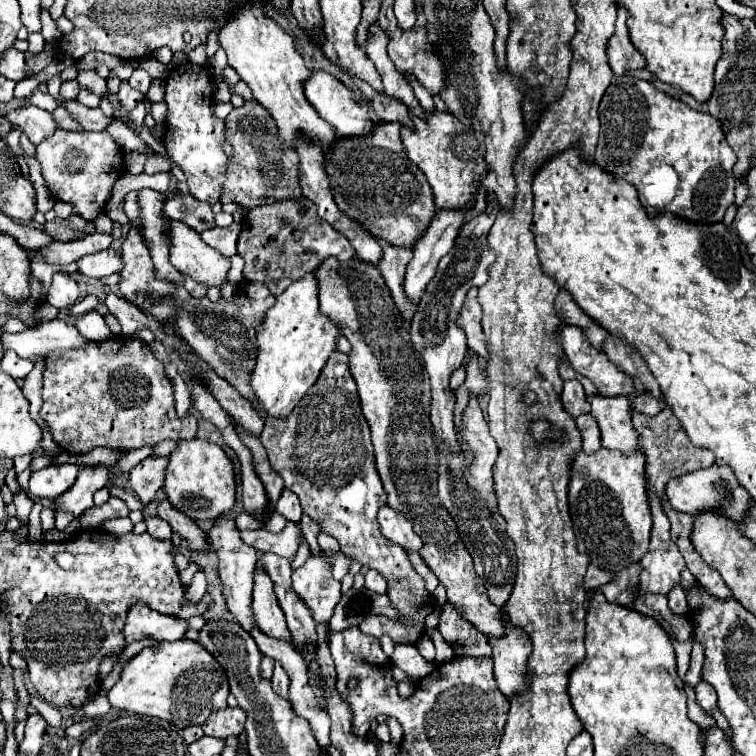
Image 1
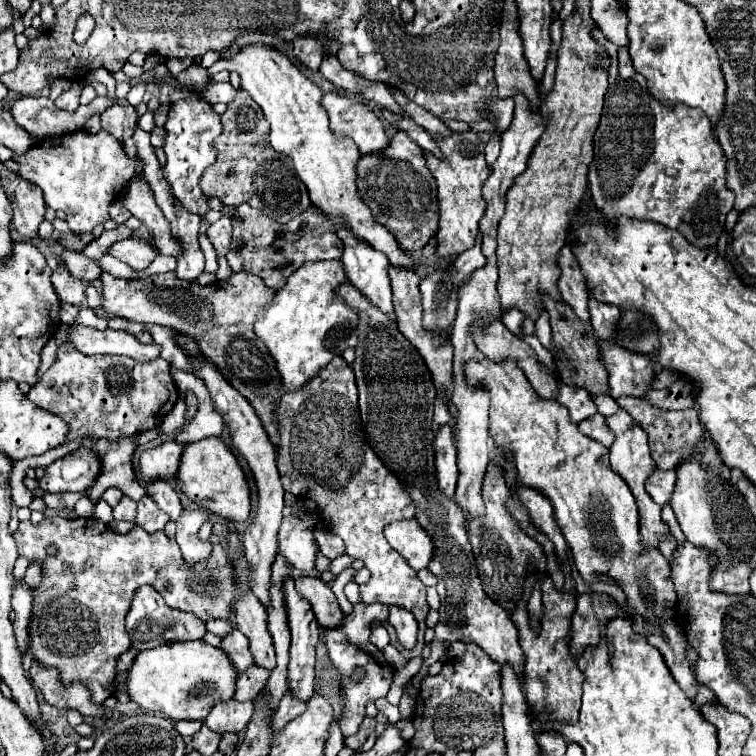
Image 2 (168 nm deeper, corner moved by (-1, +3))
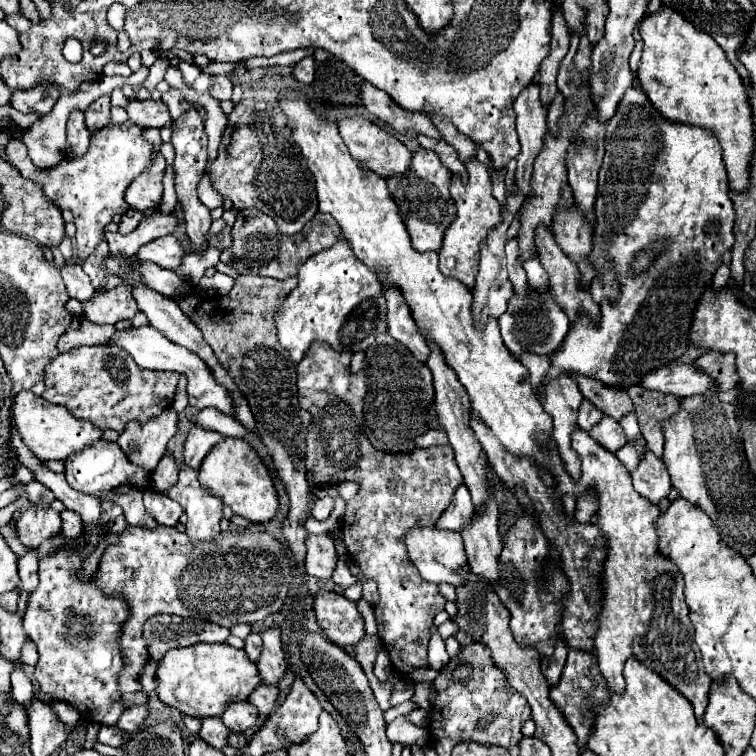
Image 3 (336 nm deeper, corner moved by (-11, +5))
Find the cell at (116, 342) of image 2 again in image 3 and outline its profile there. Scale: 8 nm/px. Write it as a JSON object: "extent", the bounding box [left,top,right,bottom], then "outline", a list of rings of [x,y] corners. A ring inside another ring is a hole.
{"extent":[110,326,234,416],"outline":[[[152,326],[128,328],[128,330],[122,330],[122,332],[116,332],[110,338],[110,344],[118,344],[126,352],[130,352],[140,368],[146,368],[146,370],[174,370],[174,372],[184,374],[188,378],[188,400],[190,400],[190,406],[194,406],[198,410],[216,408],[218,412],[232,416],[234,400],[230,398],[228,390],[220,382],[216,382],[216,378],[214,378],[212,370],[206,366],[206,362],[200,360],[200,356],[196,356],[194,352],[186,350],[184,346],[168,342],[168,338],[160,336],[160,332],[156,332]]]}

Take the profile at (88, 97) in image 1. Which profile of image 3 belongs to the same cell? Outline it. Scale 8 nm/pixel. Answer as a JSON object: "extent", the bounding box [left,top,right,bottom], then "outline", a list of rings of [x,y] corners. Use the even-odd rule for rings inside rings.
{"extent":[84,96,110,134],"outline":[[[102,96],[96,102],[92,102],[88,110],[84,112],[84,118],[86,118],[84,122],[90,134],[108,126],[110,124],[110,96]]]}

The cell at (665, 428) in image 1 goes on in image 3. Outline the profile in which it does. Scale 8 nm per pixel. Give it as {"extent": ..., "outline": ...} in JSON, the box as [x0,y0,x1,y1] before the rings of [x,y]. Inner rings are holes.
{"extent":[628,386,678,458],"outline":[[[640,386],[628,388],[628,394],[636,406],[636,418],[648,450],[654,452],[658,458],[662,458],[662,446],[664,446],[662,420],[666,420],[678,410],[676,406],[678,398],[672,394],[652,392]]]}

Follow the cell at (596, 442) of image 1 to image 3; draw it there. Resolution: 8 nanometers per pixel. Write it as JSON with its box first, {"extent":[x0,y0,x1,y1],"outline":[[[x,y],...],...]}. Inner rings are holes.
{"extent":[590,416,628,454],"outline":[[[604,416],[600,420],[600,424],[590,430],[590,436],[598,444],[602,444],[602,448],[608,448],[608,452],[612,452],[612,454],[616,454],[628,442],[620,424],[616,420],[612,420],[610,416]]]}

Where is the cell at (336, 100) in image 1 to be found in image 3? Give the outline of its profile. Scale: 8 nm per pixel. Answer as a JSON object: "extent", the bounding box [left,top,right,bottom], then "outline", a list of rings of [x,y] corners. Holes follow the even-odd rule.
{"extent":[340,116,412,178],"outline":[[[352,116],[352,118],[346,118],[340,122],[340,136],[344,140],[344,144],[348,146],[350,150],[350,156],[354,160],[360,162],[360,166],[368,172],[374,172],[376,176],[380,178],[390,178],[390,176],[398,176],[398,174],[404,174],[410,164],[412,164],[412,152],[392,134],[388,134],[388,130],[376,126],[374,122],[366,120],[366,118],[358,118],[358,116]]]}

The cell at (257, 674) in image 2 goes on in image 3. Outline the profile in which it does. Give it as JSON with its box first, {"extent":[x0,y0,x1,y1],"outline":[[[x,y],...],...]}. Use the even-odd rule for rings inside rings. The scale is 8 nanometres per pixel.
{"extent":[248,684,280,716],"outline":[[[262,684],[252,692],[248,702],[252,702],[252,706],[256,706],[262,716],[270,716],[274,712],[274,706],[276,706],[276,700],[278,700],[278,692],[280,690]]]}

